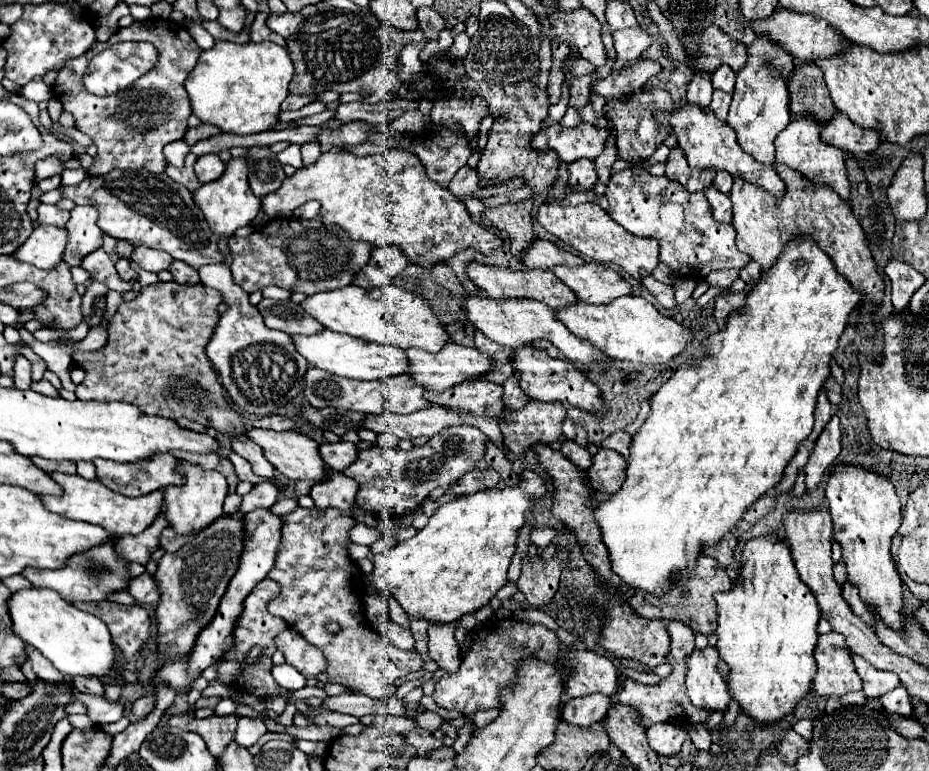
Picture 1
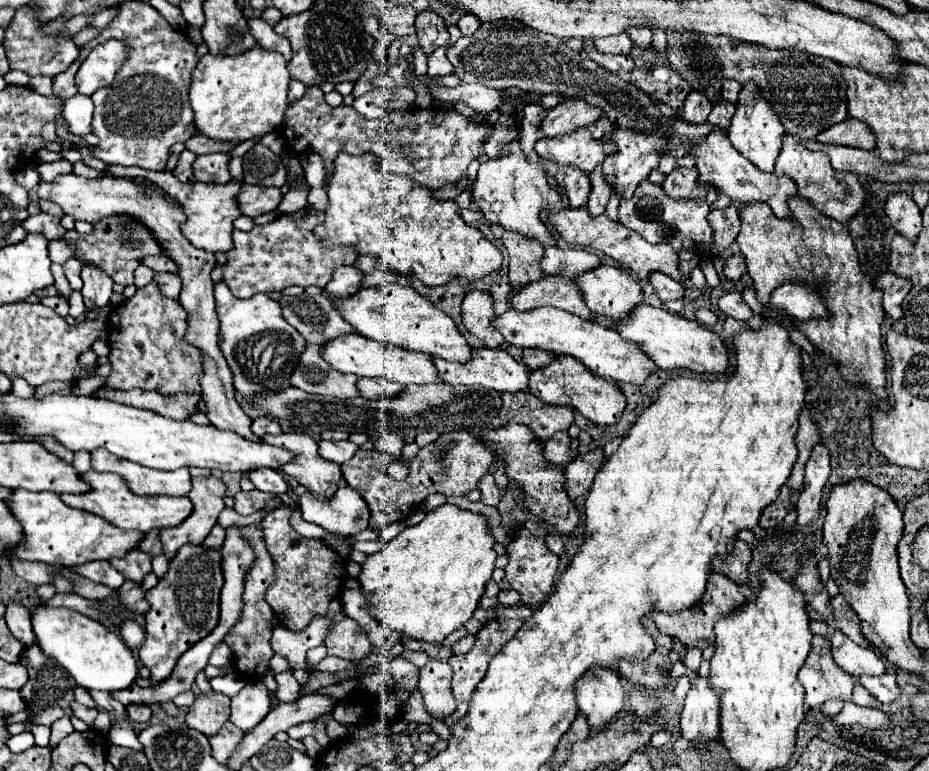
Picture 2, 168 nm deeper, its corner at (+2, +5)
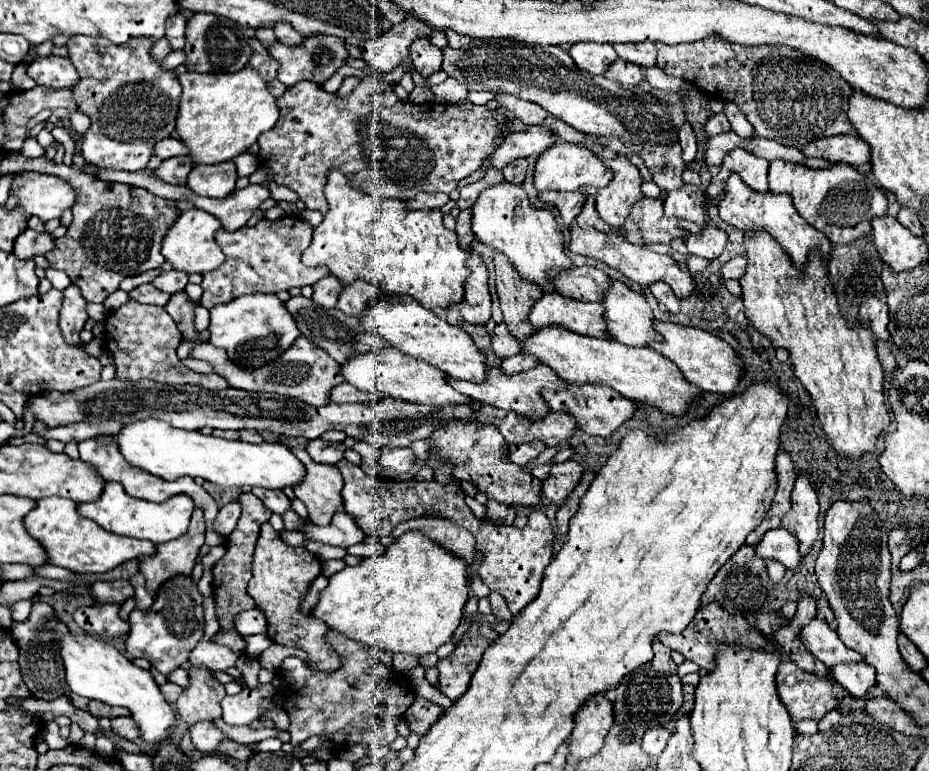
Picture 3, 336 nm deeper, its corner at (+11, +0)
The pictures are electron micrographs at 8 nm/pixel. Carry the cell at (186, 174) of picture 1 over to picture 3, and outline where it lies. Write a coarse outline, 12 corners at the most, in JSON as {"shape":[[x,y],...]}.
{"shape":[[190,156],[162,160],[154,170],[162,182],[186,184]]}

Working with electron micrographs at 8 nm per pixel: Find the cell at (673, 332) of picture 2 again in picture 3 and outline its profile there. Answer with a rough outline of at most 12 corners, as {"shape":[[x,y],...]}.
{"shape":[[656,322],[650,346],[704,392],[732,394],[744,360],[722,338]]}

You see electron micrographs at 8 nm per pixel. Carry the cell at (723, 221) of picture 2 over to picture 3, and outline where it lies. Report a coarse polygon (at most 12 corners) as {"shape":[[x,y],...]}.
{"shape":[[716,226],[686,238],[688,252],[718,258],[726,246],[726,232]]}

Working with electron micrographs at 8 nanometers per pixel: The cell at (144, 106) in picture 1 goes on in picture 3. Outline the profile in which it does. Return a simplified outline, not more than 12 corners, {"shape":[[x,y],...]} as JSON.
{"shape":[[74,36],[84,160],[144,170],[174,132],[178,78],[152,40]]}

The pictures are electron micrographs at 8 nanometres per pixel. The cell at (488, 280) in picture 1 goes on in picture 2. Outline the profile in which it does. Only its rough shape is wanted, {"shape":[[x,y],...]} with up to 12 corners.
{"shape":[[543,275],[511,293],[511,307],[557,307],[589,319],[573,279]]}

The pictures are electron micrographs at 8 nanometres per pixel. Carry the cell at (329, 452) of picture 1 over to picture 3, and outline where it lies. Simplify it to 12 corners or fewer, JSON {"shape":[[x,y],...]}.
{"shape":[[322,438],[308,442],[314,462],[338,464],[344,460],[344,442]]}

